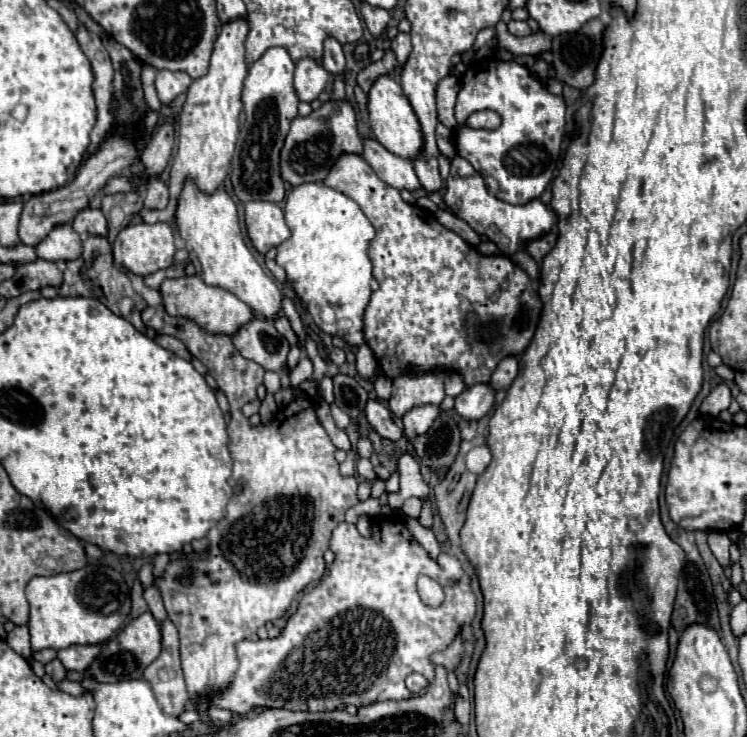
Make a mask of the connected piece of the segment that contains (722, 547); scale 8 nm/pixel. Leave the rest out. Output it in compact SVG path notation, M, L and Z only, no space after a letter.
M709 532L709 548L723 568L731 564L729 562L729 542L727 544L721 542L721 532Z

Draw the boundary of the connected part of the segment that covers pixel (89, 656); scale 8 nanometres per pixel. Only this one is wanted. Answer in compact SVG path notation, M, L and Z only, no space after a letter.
M87 644L87 646L69 646L57 652L57 658L61 660L61 664L67 670L77 670L77 672L85 672L87 666L93 662L93 658L97 658L99 654L99 646L97 644Z

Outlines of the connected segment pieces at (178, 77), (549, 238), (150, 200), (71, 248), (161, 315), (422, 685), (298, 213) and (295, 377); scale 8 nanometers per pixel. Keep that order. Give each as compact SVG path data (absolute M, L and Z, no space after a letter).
M159 70L157 72L157 94L159 100L163 104L169 104L175 96L179 96L181 92L185 92L189 88L189 84L193 82L193 78L185 72L173 72L173 70Z
M549 232L549 234L545 234L545 236L541 236L541 238L537 238L537 240L533 240L533 242L529 242L527 244L527 252L533 256L533 260L539 264L541 260L543 260L543 256L555 246L555 240L557 240L557 234L555 232Z
M151 178L145 192L145 208L147 210L163 210L169 202L169 190L167 184L163 184L159 178Z
M59 224L59 226L55 226L35 250L37 250L39 258L49 260L49 262L77 260L81 256L81 252L83 252L81 238L71 228L71 224Z
M163 306L143 310L145 326L153 328L157 334L169 334L185 342L189 352L201 360L209 374L215 378L223 394L231 404L231 422L229 422L229 452L233 458L233 474L229 478L231 486L243 486L235 492L227 504L225 518L209 530L207 540L209 548L205 552L175 552L161 578L153 580L153 586L161 592L163 604L169 620L179 630L179 650L181 650L181 668L187 682L191 700L197 706L197 712L209 708L207 694L223 690L233 680L237 672L235 642L249 638L267 622L275 622L285 616L295 596L305 590L309 584L319 582L325 574L323 554L329 548L331 532L337 524L345 520L345 512L355 506L357 500L357 480L343 478L339 474L339 462L335 460L335 446L327 436L325 428L319 424L315 408L309 400L297 398L287 408L281 410L267 426L251 426L249 420L241 414L241 408L247 402L257 398L255 390L261 384L259 366L249 362L239 354L229 336L211 336L203 332L197 324L187 318L169 316Z
M413 672L413 674L409 674L407 678L405 678L405 684L407 684L407 688L409 688L409 692L411 694L421 694L425 688L427 688L427 678L425 676L421 676L421 674L417 674L417 672Z
M323 182L301 184L291 190L285 202L285 220L291 230L291 236L277 246L277 264L285 270L287 280L303 302L303 308L311 314L313 322L329 336L339 336L351 346L361 346L363 340L363 312L371 296L371 260L367 256L369 242L375 236L373 226L369 224L363 210L345 194L327 188Z
M302 356L297 366L290 373L290 386L296 388L301 382L310 378L313 374L313 364L307 356Z

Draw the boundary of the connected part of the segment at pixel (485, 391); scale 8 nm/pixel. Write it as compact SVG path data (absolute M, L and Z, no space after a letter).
M477 384L463 390L455 398L455 410L463 420L481 420L495 402L495 392L489 384Z

